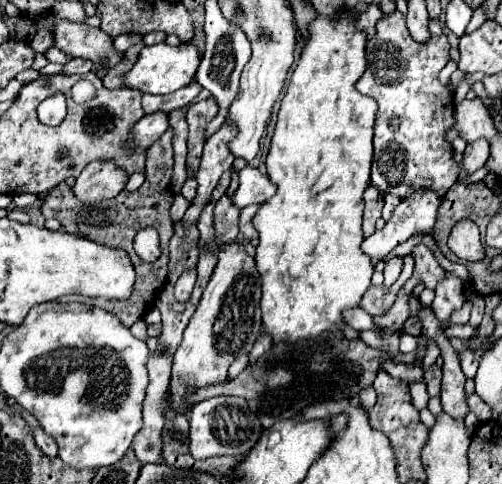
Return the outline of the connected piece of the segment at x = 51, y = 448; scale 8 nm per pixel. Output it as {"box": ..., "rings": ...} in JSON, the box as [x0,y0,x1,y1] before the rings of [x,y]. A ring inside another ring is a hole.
{"box":[35,428,57,456],"rings":[[[35,428],[35,442],[37,442],[37,446],[39,446],[39,450],[45,454],[45,456],[57,456],[57,444],[55,444],[55,440],[51,438],[51,436],[47,436],[45,432],[43,432],[43,428]]]}

